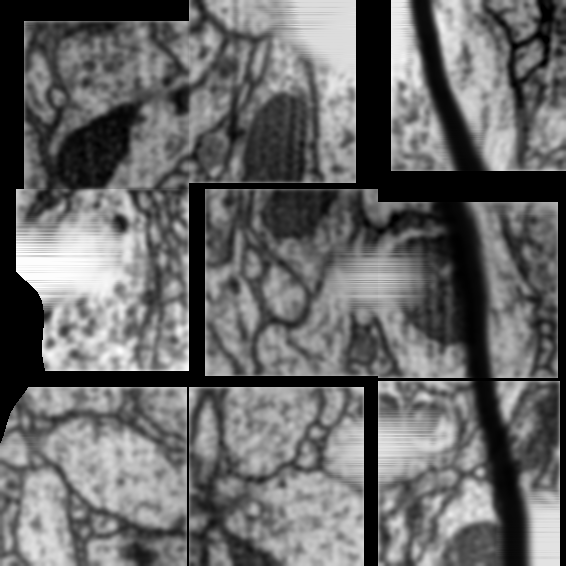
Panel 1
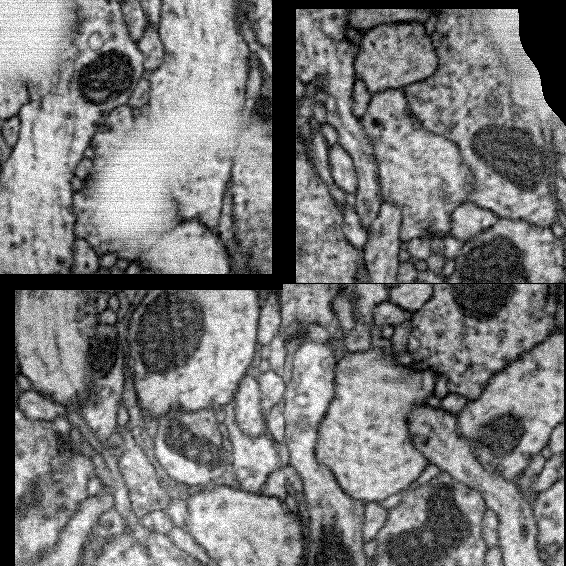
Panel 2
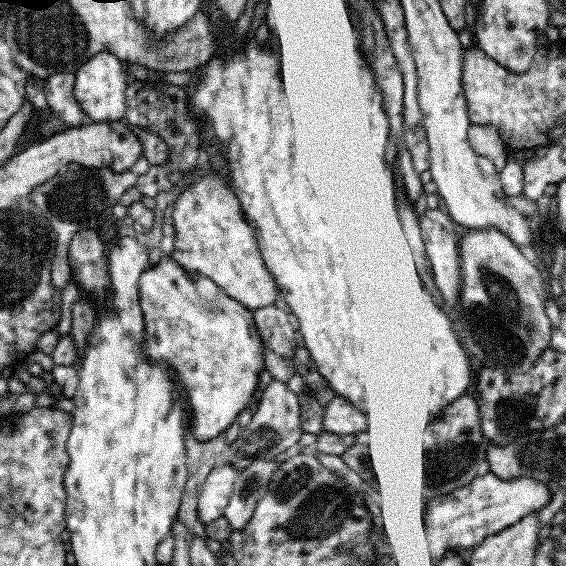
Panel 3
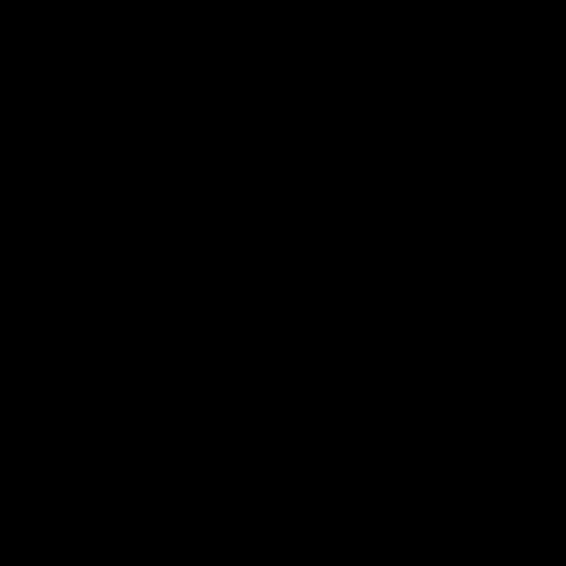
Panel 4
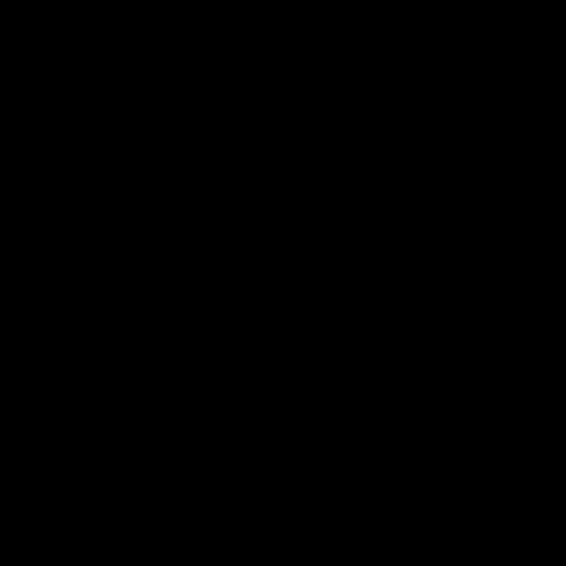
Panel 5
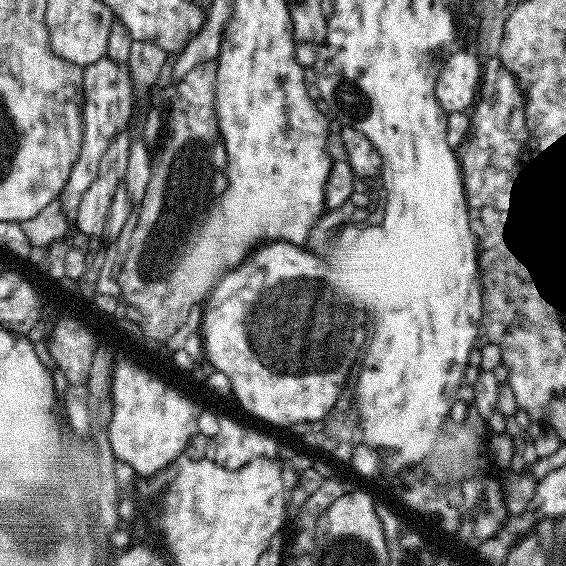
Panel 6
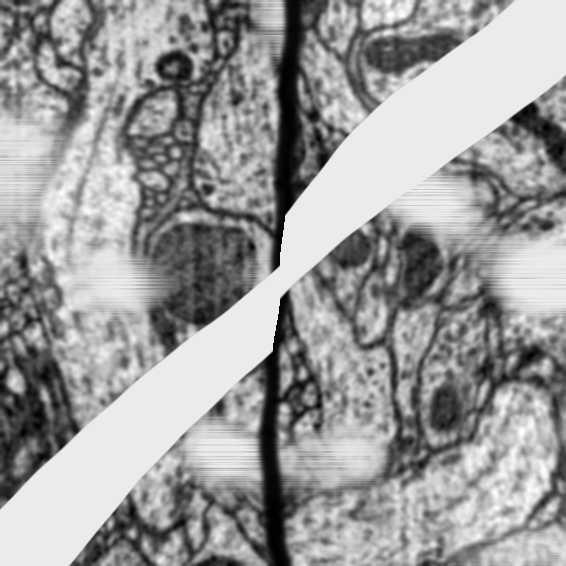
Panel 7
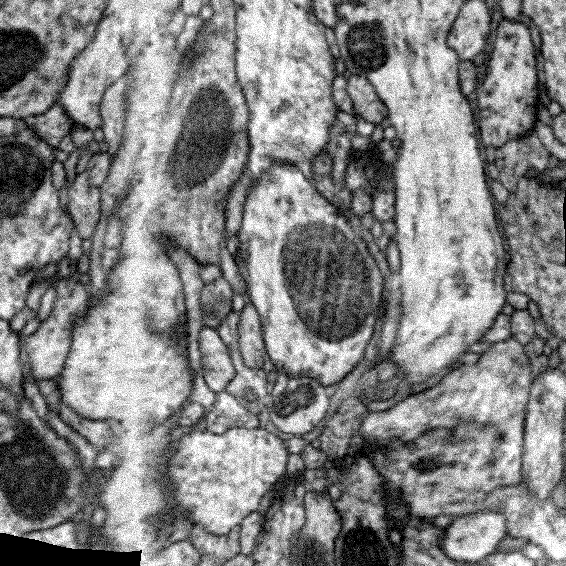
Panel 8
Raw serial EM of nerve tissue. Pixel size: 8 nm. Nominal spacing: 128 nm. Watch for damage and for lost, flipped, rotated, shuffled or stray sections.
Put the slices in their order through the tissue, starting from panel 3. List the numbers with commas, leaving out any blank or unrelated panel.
3, 7, 1, 6, 8, 2

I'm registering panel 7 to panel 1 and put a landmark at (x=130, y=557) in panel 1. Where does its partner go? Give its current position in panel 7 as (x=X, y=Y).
(x=523, y=557)

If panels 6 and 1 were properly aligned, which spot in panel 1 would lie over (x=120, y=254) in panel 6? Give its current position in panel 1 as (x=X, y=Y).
(x=243, y=215)

